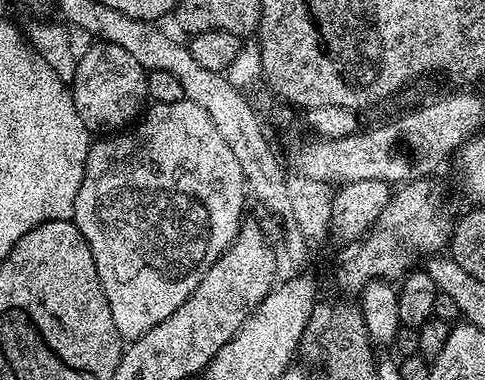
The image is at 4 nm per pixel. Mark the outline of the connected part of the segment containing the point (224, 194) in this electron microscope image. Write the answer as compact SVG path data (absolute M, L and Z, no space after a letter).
M185 99L169 104L152 104L139 117L136 125L138 125L137 128L132 126L127 130L105 135L103 137L105 140L97 139L88 149L82 186L78 186L78 198L74 202L72 215L72 220L78 226L78 230L82 230L94 254L94 266L98 266L98 278L102 282L106 302L110 302L110 314L114 314L114 326L118 326L118 334L128 342L137 340L142 334L146 334L146 330L154 330L158 322L166 322L166 318L170 318L170 314L174 314L174 310L178 310L178 306L182 306L182 302L190 298L198 282L206 278L206 270L210 270L210 266L214 266L214 262L218 262L220 255L236 241L240 234L241 223L246 216L244 213L246 185L242 169L238 166L238 159L234 158L234 153L226 140L218 134L218 129L206 110Z

